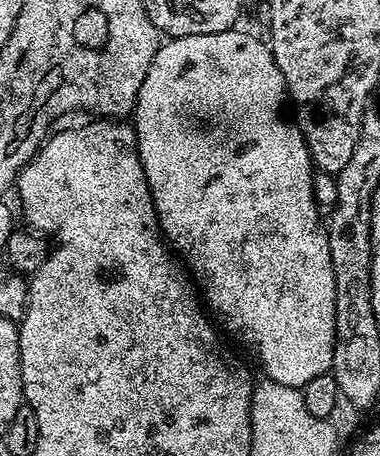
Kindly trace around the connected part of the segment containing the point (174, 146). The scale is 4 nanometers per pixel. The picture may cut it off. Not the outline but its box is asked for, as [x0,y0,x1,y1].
[132,28,336,389]

